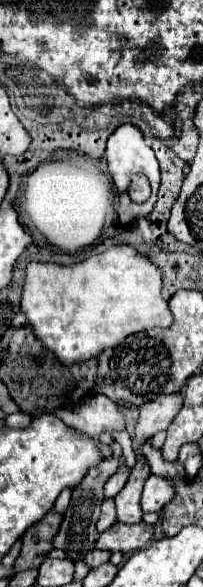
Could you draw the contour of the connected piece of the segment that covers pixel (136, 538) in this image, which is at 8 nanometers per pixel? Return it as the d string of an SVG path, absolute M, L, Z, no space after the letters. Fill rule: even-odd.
M115 522L109 530L105 530L99 540L95 542L95 548L107 550L107 552L135 552L147 546L147 542L153 536L153 526L147 524L121 524Z

